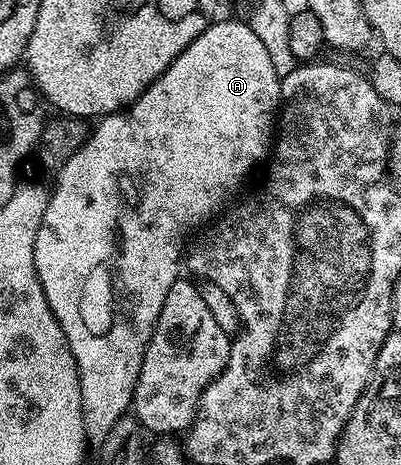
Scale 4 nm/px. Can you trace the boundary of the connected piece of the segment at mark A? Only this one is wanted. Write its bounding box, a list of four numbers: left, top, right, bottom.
[33,20,281,447]

